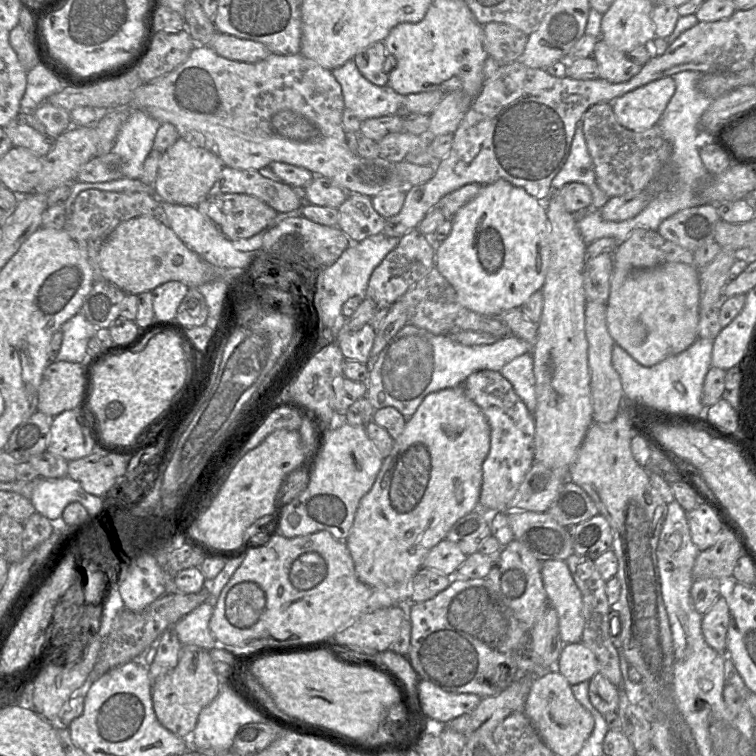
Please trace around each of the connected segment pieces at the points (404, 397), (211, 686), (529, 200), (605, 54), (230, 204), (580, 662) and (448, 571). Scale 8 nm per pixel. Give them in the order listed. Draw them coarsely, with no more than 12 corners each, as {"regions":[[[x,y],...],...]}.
{"regions":[[[408,323],[379,354],[366,397],[408,420],[424,398],[500,372],[532,344],[466,346]],[[182,646],[153,682],[163,727],[189,739],[220,680],[209,652]],[[498,180],[435,267],[466,309],[520,308],[551,261],[546,201]],[[602,39],[592,57],[600,78],[630,80],[644,66]],[[246,194],[198,204],[230,240],[265,232],[299,212],[278,213]],[[563,646],[555,669],[574,685],[599,672],[592,650]],[[444,539],[423,568],[455,577],[467,555]]]}

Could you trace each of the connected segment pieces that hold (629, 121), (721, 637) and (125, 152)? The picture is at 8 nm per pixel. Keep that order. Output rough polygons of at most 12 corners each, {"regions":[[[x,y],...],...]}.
{"regions":[[[667,76],[616,98],[633,131],[658,124],[675,93]],[[718,597],[702,615],[702,634],[726,654],[729,607]],[[132,106],[111,151],[139,179],[160,122]]]}

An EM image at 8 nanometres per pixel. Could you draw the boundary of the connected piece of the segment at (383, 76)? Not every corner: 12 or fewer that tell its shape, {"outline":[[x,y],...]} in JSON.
{"outline":[[383,42],[353,59],[367,80],[388,85],[393,61]]}

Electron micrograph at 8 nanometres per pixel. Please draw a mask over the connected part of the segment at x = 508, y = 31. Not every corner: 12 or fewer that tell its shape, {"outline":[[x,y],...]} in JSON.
{"outline":[[507,24],[483,26],[483,45],[500,65],[518,61],[528,35]]}

